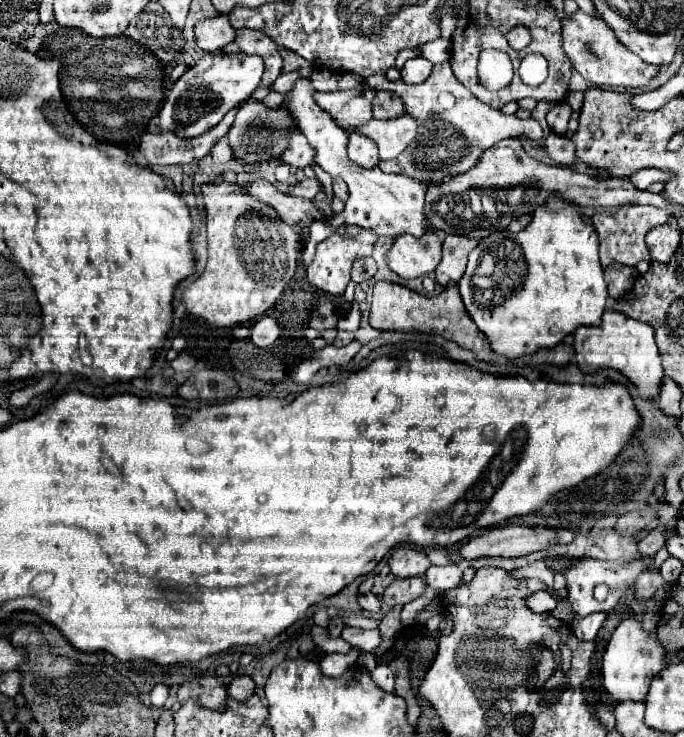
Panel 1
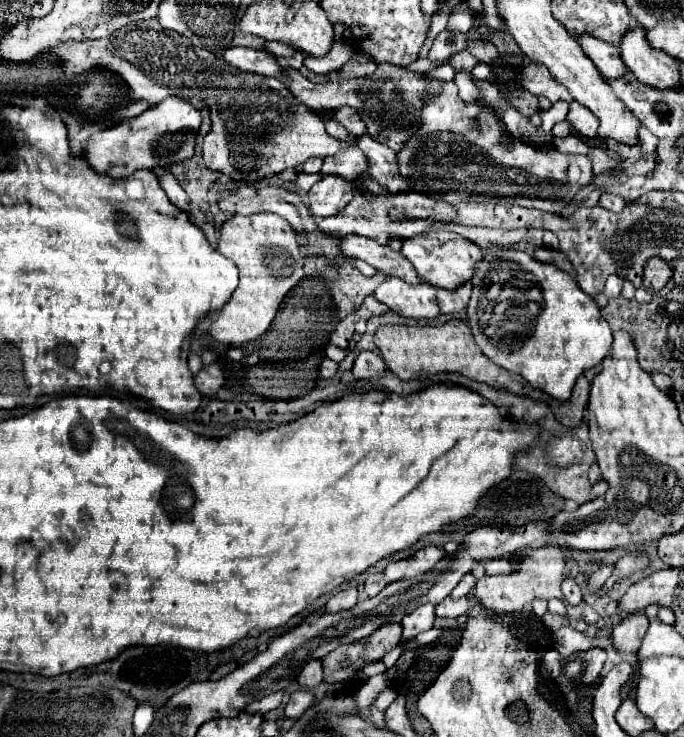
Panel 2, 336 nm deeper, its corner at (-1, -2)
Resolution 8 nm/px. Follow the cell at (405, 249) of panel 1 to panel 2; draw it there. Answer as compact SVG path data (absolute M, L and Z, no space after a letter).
M385 278L383 284L375 290L375 300L387 304L393 312L403 318L437 318L441 316L439 306L435 302L437 288L431 284L405 284L397 278Z

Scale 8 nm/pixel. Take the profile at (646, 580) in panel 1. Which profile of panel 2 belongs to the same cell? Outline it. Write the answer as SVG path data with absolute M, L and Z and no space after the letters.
M625 616L617 626L613 626L613 648L621 654L635 654L647 632L647 616Z

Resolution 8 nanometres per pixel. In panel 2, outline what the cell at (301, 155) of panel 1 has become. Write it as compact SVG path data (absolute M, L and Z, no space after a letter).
M355 146L351 148L345 148L343 152L337 152L335 156L327 156L323 160L323 168L321 168L321 174L323 176L341 176L349 182L357 180L359 176L367 174L369 170L369 164L367 164L367 158L365 154Z

